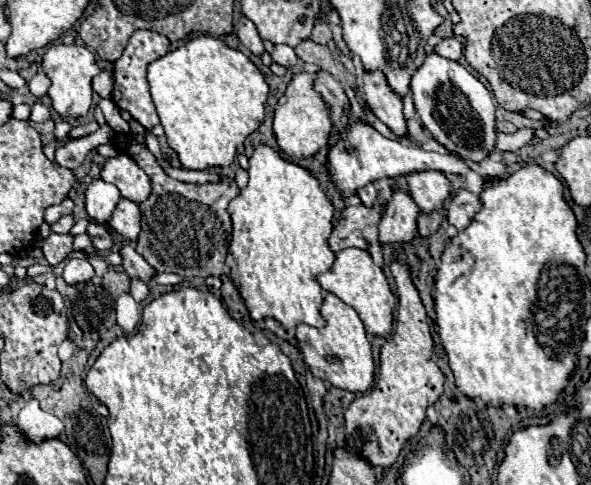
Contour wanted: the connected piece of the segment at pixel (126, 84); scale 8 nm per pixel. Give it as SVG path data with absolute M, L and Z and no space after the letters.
M136 30L124 48L124 54L114 62L114 90L112 90L112 102L120 108L126 110L132 118L136 118L142 126L154 128L160 124L156 108L152 104L150 96L150 86L146 80L146 66L156 60L158 56L164 56L170 50L170 44L166 44L166 36L152 32L152 30Z

